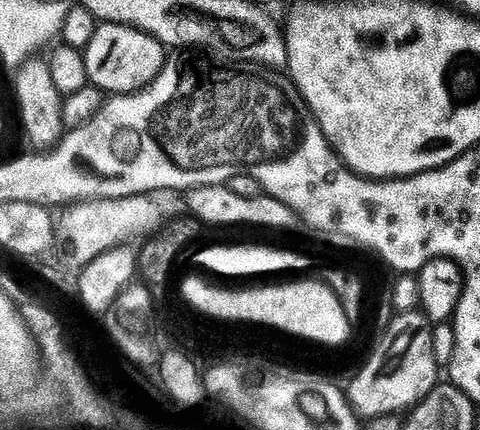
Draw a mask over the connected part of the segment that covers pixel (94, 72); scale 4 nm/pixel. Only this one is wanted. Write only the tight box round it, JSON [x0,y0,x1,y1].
[82,22,166,95]

